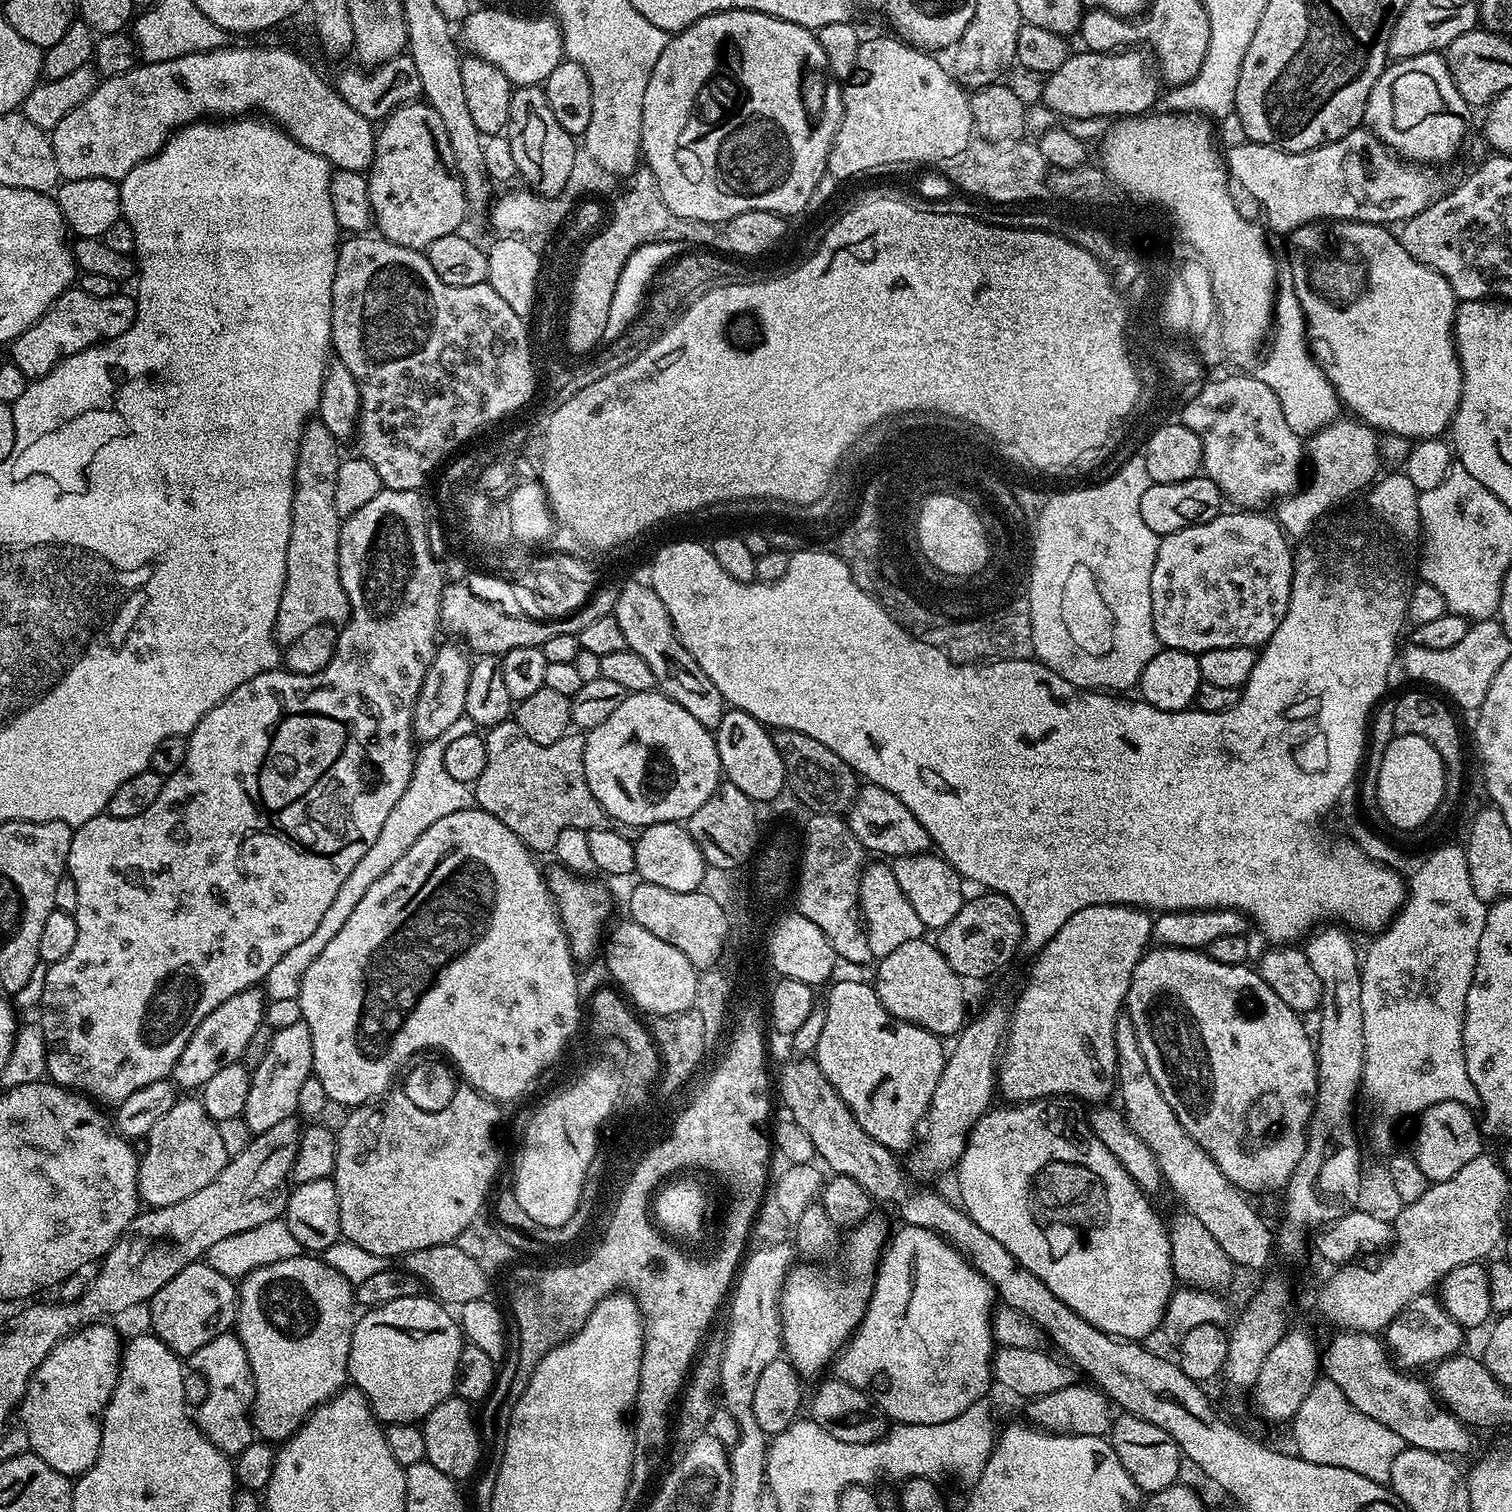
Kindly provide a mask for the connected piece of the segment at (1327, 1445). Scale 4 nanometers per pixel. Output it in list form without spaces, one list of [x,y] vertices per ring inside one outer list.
[[[1325,1376],[1317,1379],[1306,1401],[1293,1416],[1290,1427],[1295,1451],[1304,1461],[1314,1465],[1342,1466],[1383,1485],[1390,1482],[1390,1467],[1406,1446],[1392,1430],[1358,1411],[1342,1390]]]

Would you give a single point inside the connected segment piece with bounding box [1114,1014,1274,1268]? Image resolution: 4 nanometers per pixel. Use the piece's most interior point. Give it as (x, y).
(1204, 1192)

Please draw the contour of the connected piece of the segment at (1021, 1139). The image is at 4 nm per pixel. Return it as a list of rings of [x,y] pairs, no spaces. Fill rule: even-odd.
[[[1052,1098],[1012,1102],[1004,1106],[1008,1108],[999,1108],[999,1106],[989,1108],[984,1117],[972,1128],[972,1132],[968,1135],[968,1142],[964,1146],[964,1152],[960,1156],[960,1163],[954,1168],[956,1188],[960,1191],[959,1203],[971,1220],[978,1222],[978,1226],[982,1226],[982,1230],[986,1230],[990,1238],[998,1238],[998,1242],[1002,1242],[1002,1246],[1006,1246],[1006,1250],[1014,1254],[1017,1262],[1026,1270],[1030,1270],[1034,1278],[1041,1280],[1046,1290],[1054,1294],[1054,1298],[1070,1306],[1074,1314],[1078,1314],[1086,1322],[1090,1322],[1090,1326],[1102,1330],[1107,1336],[1140,1342],[1145,1339],[1143,1336],[1150,1335],[1155,1328],[1157,1331],[1163,1325],[1164,1312],[1167,1310],[1168,1300],[1174,1291],[1169,1229],[1164,1220],[1160,1221],[1159,1214],[1148,1201],[1151,1200],[1149,1195],[1141,1191],[1130,1178],[1130,1174],[1126,1174],[1122,1162],[1118,1162],[1118,1158],[1114,1158],[1114,1154],[1110,1154],[1110,1150],[1102,1146],[1100,1139],[1092,1133],[1087,1119],[1083,1115],[1079,1116],[1068,1104],[1071,1103],[1067,1099]]]

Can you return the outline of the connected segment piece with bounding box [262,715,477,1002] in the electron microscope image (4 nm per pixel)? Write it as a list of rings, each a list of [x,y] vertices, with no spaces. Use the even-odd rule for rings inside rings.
[[[462,715],[458,722],[452,723],[445,732],[438,734],[438,738],[425,740],[419,745],[414,762],[414,774],[410,774],[410,786],[402,790],[402,798],[398,798],[394,810],[390,810],[386,822],[382,822],[382,831],[378,838],[374,838],[374,846],[370,846],[370,850],[366,850],[366,854],[362,854],[360,861],[354,865],[354,870],[346,874],[334,903],[318,921],[318,926],[310,933],[310,938],[294,946],[294,950],[286,950],[286,954],[282,954],[282,959],[270,970],[270,974],[266,974],[262,991],[268,1000],[299,1000],[302,978],[306,970],[310,970],[310,962],[314,962],[314,958],[318,958],[318,954],[322,954],[322,950],[326,950],[326,945],[336,937],[338,930],[342,930],[346,918],[350,918],[350,913],[358,907],[358,902],[362,902],[366,890],[370,890],[370,886],[374,886],[374,882],[378,882],[378,878],[382,878],[382,874],[386,874],[386,870],[390,870],[390,866],[394,866],[394,862],[398,862],[398,858],[402,858],[402,854],[406,854],[406,850],[410,850],[410,846],[414,846],[414,842],[418,842],[418,838],[422,838],[422,834],[426,834],[430,826],[434,826],[434,822],[439,822],[450,814],[458,814],[458,810],[473,807],[473,789],[469,785],[457,782],[446,770],[446,746],[450,746],[454,738],[462,738],[462,734],[475,731],[476,723],[470,717]]]

